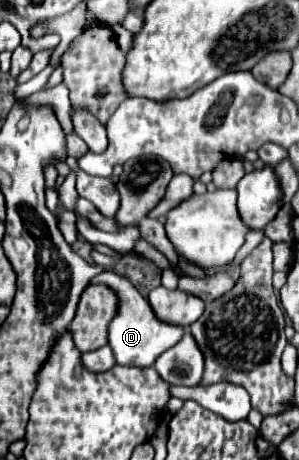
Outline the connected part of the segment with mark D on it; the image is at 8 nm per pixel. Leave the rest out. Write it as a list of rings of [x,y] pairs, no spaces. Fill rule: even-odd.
[[[103,271],[99,275],[95,275],[91,279],[90,284],[105,284],[115,291],[115,295],[119,297],[117,303],[117,313],[109,323],[109,347],[113,349],[113,357],[117,361],[117,365],[135,365],[135,367],[151,367],[155,363],[155,359],[167,351],[169,347],[173,347],[181,335],[183,329],[179,327],[171,327],[163,321],[159,321],[149,305],[149,301],[143,299],[143,295],[123,277],[117,275],[113,271]]]

